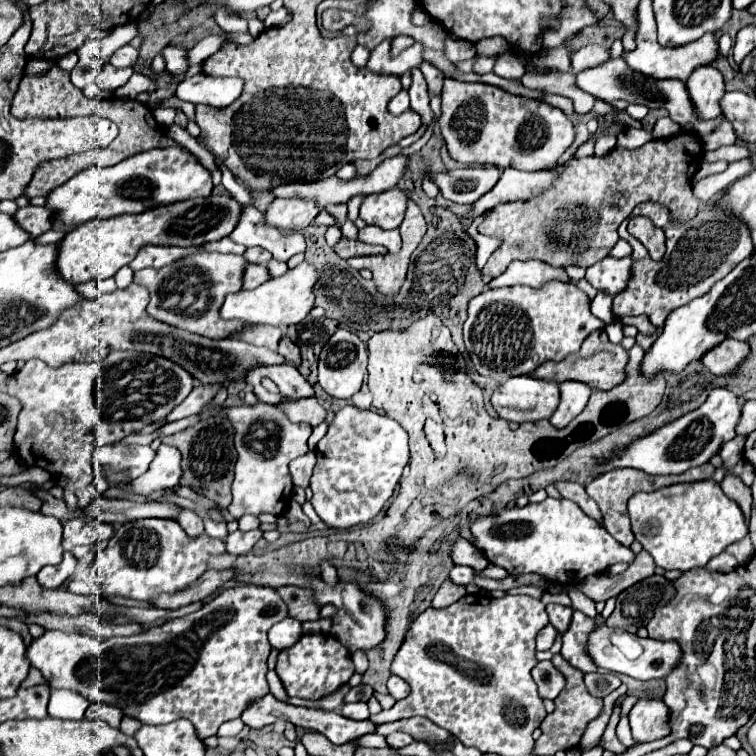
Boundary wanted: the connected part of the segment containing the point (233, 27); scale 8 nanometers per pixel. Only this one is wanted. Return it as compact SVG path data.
M216 9L214 19L220 25L220 29L224 29L228 33L246 33L248 31L248 21L242 15L228 15L228 11Z

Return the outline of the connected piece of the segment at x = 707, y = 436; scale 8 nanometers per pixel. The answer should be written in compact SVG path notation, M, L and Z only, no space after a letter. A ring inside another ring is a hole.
M712 389L706 403L694 409L692 413L660 427L658 431L636 439L634 443L628 445L624 453L616 453L614 457L608 459L604 469L592 471L592 477L606 473L616 467L634 467L642 469L650 475L672 475L672 473L682 473L688 471L690 467L696 467L700 463L706 463L712 455L720 451L720 447L734 439L736 435L736 423L740 419L740 405L738 397L730 389Z

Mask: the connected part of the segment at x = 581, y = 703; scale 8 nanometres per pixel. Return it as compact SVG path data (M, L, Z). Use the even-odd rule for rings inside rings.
M556 653L552 657L552 663L564 673L566 677L566 687L564 691L556 697L556 709L552 713L546 715L546 719L542 721L542 735L540 739L536 741L536 753L538 755L554 755L556 751L566 751L570 749L572 745L578 745L580 743L580 737L584 733L584 727L588 721L592 721L594 717L600 715L602 711L602 699L596 699L592 697L588 691L586 691L586 685L582 681L582 671L576 671L576 667L572 667L560 653Z

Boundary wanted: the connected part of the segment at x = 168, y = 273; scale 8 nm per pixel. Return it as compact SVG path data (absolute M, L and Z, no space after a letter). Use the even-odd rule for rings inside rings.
M196 253L180 259L176 265L168 265L162 269L142 269L134 273L134 281L138 285L148 287L150 303L148 313L174 327L200 333L204 337L228 337L232 331L240 331L246 323L240 321L224 321L218 315L218 309L226 297L226 293L234 293L242 289L242 273L246 261L240 255L220 255L220 253Z

